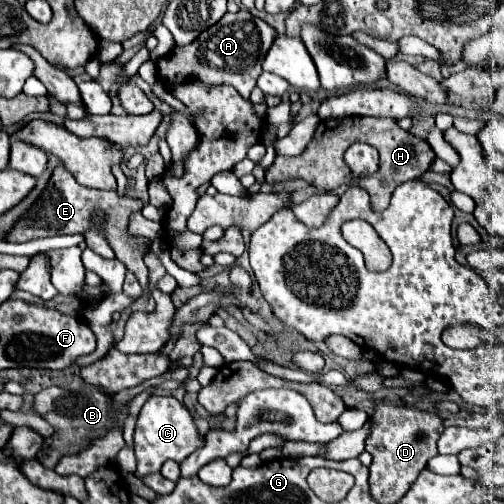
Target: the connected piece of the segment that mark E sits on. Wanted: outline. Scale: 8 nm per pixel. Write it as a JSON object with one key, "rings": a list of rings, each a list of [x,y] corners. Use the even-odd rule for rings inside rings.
{"rings":[[[58,166],[48,182],[48,190],[42,192],[42,198],[36,202],[36,206],[32,206],[30,214],[26,214],[26,218],[22,218],[22,222],[18,222],[18,226],[14,226],[8,242],[28,242],[34,238],[46,238],[46,236],[56,236],[56,234],[82,234],[84,230],[90,230],[92,214],[102,212],[104,224],[106,224],[104,238],[108,240],[116,258],[120,262],[124,262],[128,266],[128,270],[136,274],[138,282],[146,288],[148,286],[148,268],[142,262],[140,250],[144,250],[144,246],[150,240],[146,240],[142,236],[132,236],[128,232],[128,218],[132,212],[136,212],[140,208],[142,208],[142,202],[136,198],[118,196],[116,192],[108,192],[108,190],[92,190],[92,188],[80,186],[66,168]],[[136,244],[140,250],[136,250]]]}

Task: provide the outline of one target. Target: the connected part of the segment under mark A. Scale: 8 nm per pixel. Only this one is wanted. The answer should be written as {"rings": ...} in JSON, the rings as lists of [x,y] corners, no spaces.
{"rings":[[[246,8],[238,14],[226,12],[222,20],[202,32],[196,42],[190,46],[176,46],[170,54],[160,58],[158,74],[162,76],[164,84],[172,86],[178,82],[186,82],[186,78],[198,78],[206,84],[228,84],[234,86],[244,98],[250,96],[252,88],[256,86],[258,76],[262,74],[262,62],[266,52],[274,44],[276,30],[268,26],[264,20],[252,16]]]}

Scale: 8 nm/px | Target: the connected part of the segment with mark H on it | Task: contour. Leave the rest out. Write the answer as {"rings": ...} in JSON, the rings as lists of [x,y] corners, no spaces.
{"rings":[[[366,116],[328,118],[328,120],[320,120],[310,144],[306,146],[306,150],[302,154],[276,156],[274,164],[266,172],[266,180],[278,182],[278,180],[292,180],[292,178],[300,176],[308,184],[312,184],[314,188],[324,190],[324,192],[336,190],[342,184],[352,184],[352,174],[346,174],[346,162],[342,156],[344,156],[346,148],[352,146],[354,142],[370,144],[380,152],[380,174],[358,180],[360,186],[366,186],[366,190],[370,190],[374,210],[384,210],[390,202],[390,194],[392,194],[394,186],[422,176],[434,160],[434,150],[428,146],[426,140],[410,136],[410,132],[402,130],[390,118],[366,118]]]}

